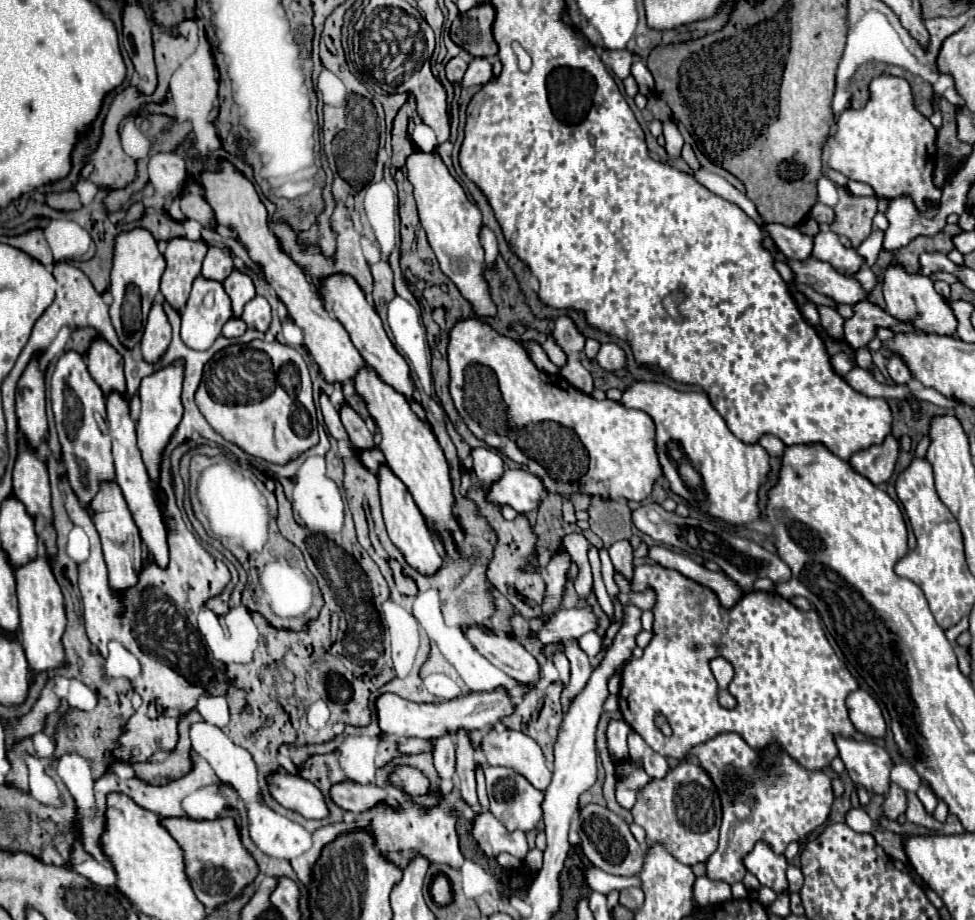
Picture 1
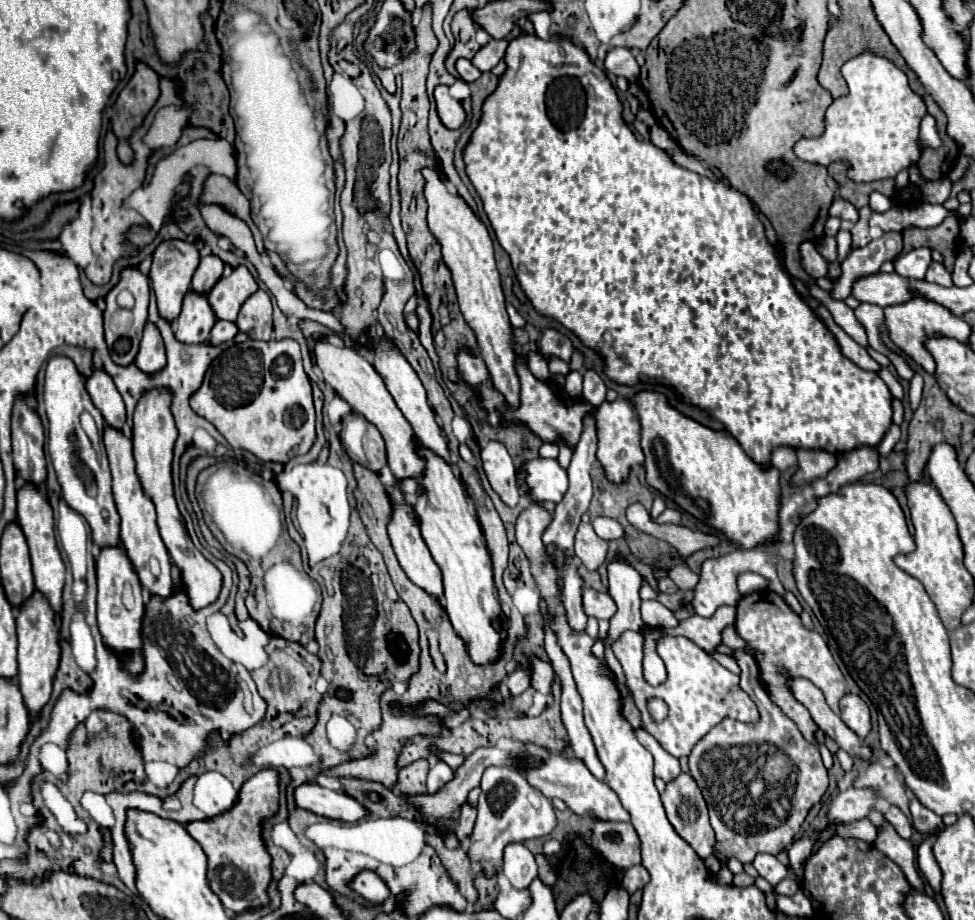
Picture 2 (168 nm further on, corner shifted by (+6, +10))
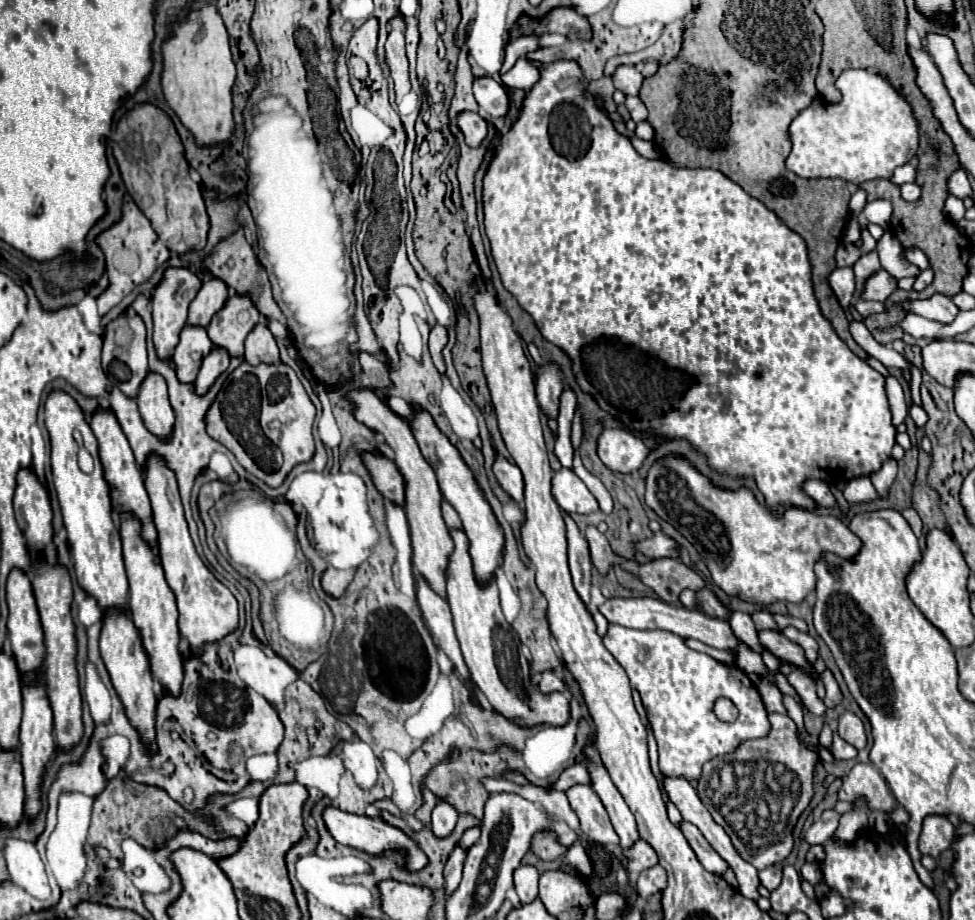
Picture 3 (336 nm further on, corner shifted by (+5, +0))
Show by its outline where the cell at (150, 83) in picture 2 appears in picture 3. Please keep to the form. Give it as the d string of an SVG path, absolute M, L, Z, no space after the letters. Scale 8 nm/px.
M140 104L128 112L114 132L114 156L130 198L150 220L158 238L176 254L200 252L206 246L210 218L200 184L190 178L184 146L172 120L152 104Z

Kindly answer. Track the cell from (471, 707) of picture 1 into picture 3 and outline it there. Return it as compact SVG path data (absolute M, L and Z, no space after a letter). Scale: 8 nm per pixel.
M552 670L542 672L542 680L540 680L538 688L540 688L542 692L566 692L564 680L562 680L556 672L552 672Z

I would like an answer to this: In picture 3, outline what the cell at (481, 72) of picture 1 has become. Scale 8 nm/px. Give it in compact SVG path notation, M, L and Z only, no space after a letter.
M526 34L526 36L512 38L512 42L506 46L506 60L504 60L504 66L502 66L502 74L508 72L522 54L534 52L538 48L540 48L540 38L534 36L534 34Z

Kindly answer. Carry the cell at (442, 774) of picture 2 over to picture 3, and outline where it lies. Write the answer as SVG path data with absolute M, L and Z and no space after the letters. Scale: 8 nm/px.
M438 802L432 812L432 832L436 838L448 838L454 832L458 812L448 802Z

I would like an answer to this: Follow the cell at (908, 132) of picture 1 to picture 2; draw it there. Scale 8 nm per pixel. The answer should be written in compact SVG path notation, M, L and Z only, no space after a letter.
M871 52L851 58L841 72L849 84L849 94L833 100L827 108L825 134L799 140L795 144L795 154L805 162L821 166L843 160L849 164L849 178L855 182L895 178L901 170L917 164L921 158L919 124L927 108L921 96L909 88L905 72Z

